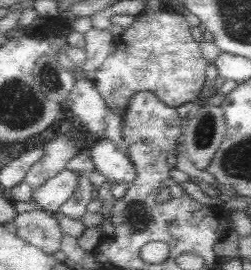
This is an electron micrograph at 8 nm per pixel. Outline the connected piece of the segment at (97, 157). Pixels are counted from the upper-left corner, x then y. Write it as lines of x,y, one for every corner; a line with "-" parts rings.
109,138
99,139
89,153
96,170
105,175
108,181
131,186
137,179
137,170
135,170
131,158
125,155
121,146
117,146

